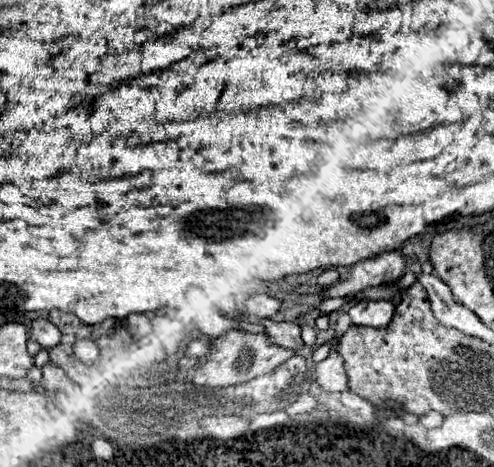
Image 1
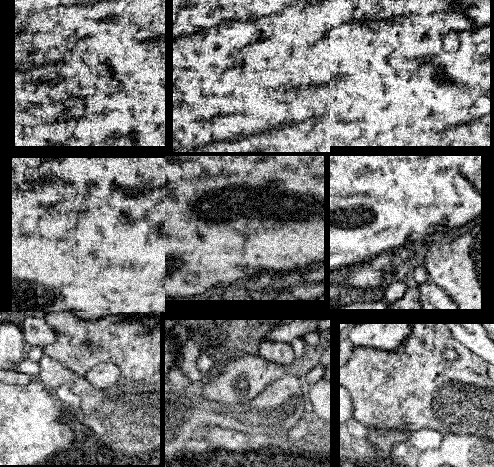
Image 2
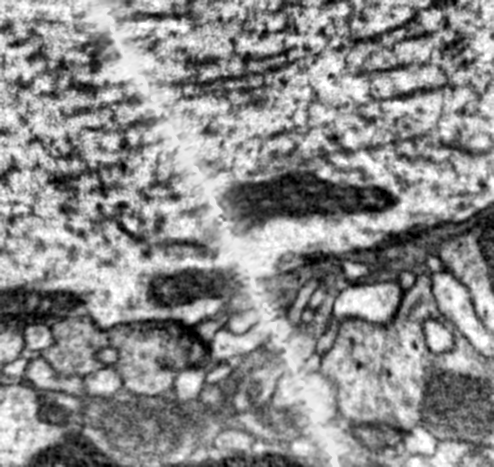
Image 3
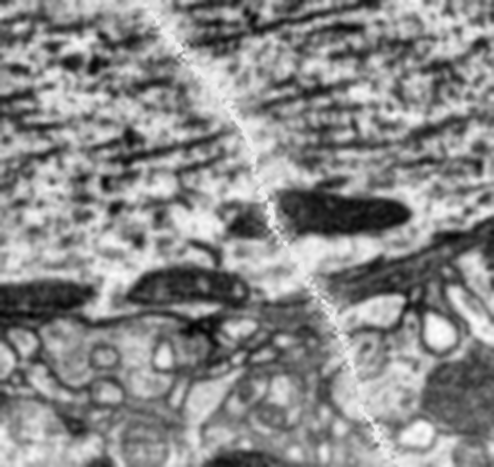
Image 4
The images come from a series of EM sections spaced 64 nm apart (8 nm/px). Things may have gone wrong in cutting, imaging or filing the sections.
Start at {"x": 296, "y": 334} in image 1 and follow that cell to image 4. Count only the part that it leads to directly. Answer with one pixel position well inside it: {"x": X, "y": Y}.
{"x": 267, "y": 354}

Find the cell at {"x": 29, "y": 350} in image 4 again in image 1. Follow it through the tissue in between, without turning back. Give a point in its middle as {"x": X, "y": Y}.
{"x": 43, "y": 330}

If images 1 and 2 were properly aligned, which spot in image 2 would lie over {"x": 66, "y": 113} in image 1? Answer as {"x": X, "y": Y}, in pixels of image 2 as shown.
{"x": 89, "y": 89}

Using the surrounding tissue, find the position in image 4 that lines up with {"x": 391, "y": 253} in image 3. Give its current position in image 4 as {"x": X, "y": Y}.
{"x": 395, "y": 264}

